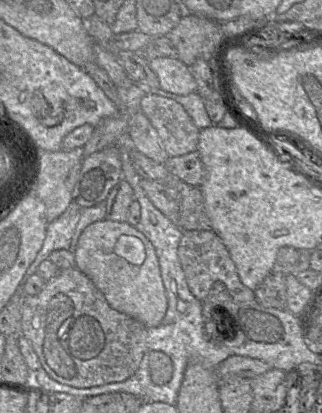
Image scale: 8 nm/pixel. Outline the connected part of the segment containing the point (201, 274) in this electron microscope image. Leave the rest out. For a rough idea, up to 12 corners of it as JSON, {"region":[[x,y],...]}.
{"region":[[213,230],[184,231],[178,255],[201,302],[213,284],[235,301],[255,299]]}

